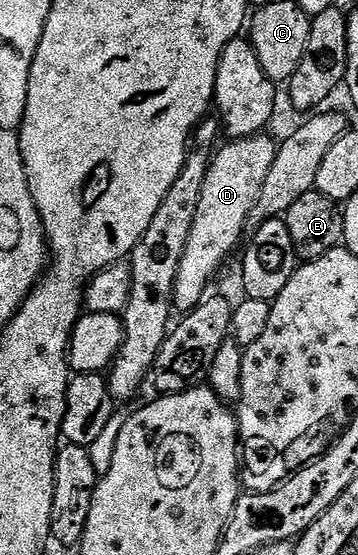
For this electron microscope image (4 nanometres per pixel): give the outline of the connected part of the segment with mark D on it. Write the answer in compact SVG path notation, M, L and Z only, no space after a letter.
M267 133L233 139L225 144L224 148L221 146L213 154L212 161L208 164L202 197L198 201L198 213L194 213L194 229L190 229L190 241L186 241L182 261L178 265L172 302L175 310L180 313L192 311L209 294L208 286L211 285L212 278L219 273L228 254L236 246L241 246L248 218L258 201L258 193L262 193L266 173L270 173L270 165L274 165L278 146Z

